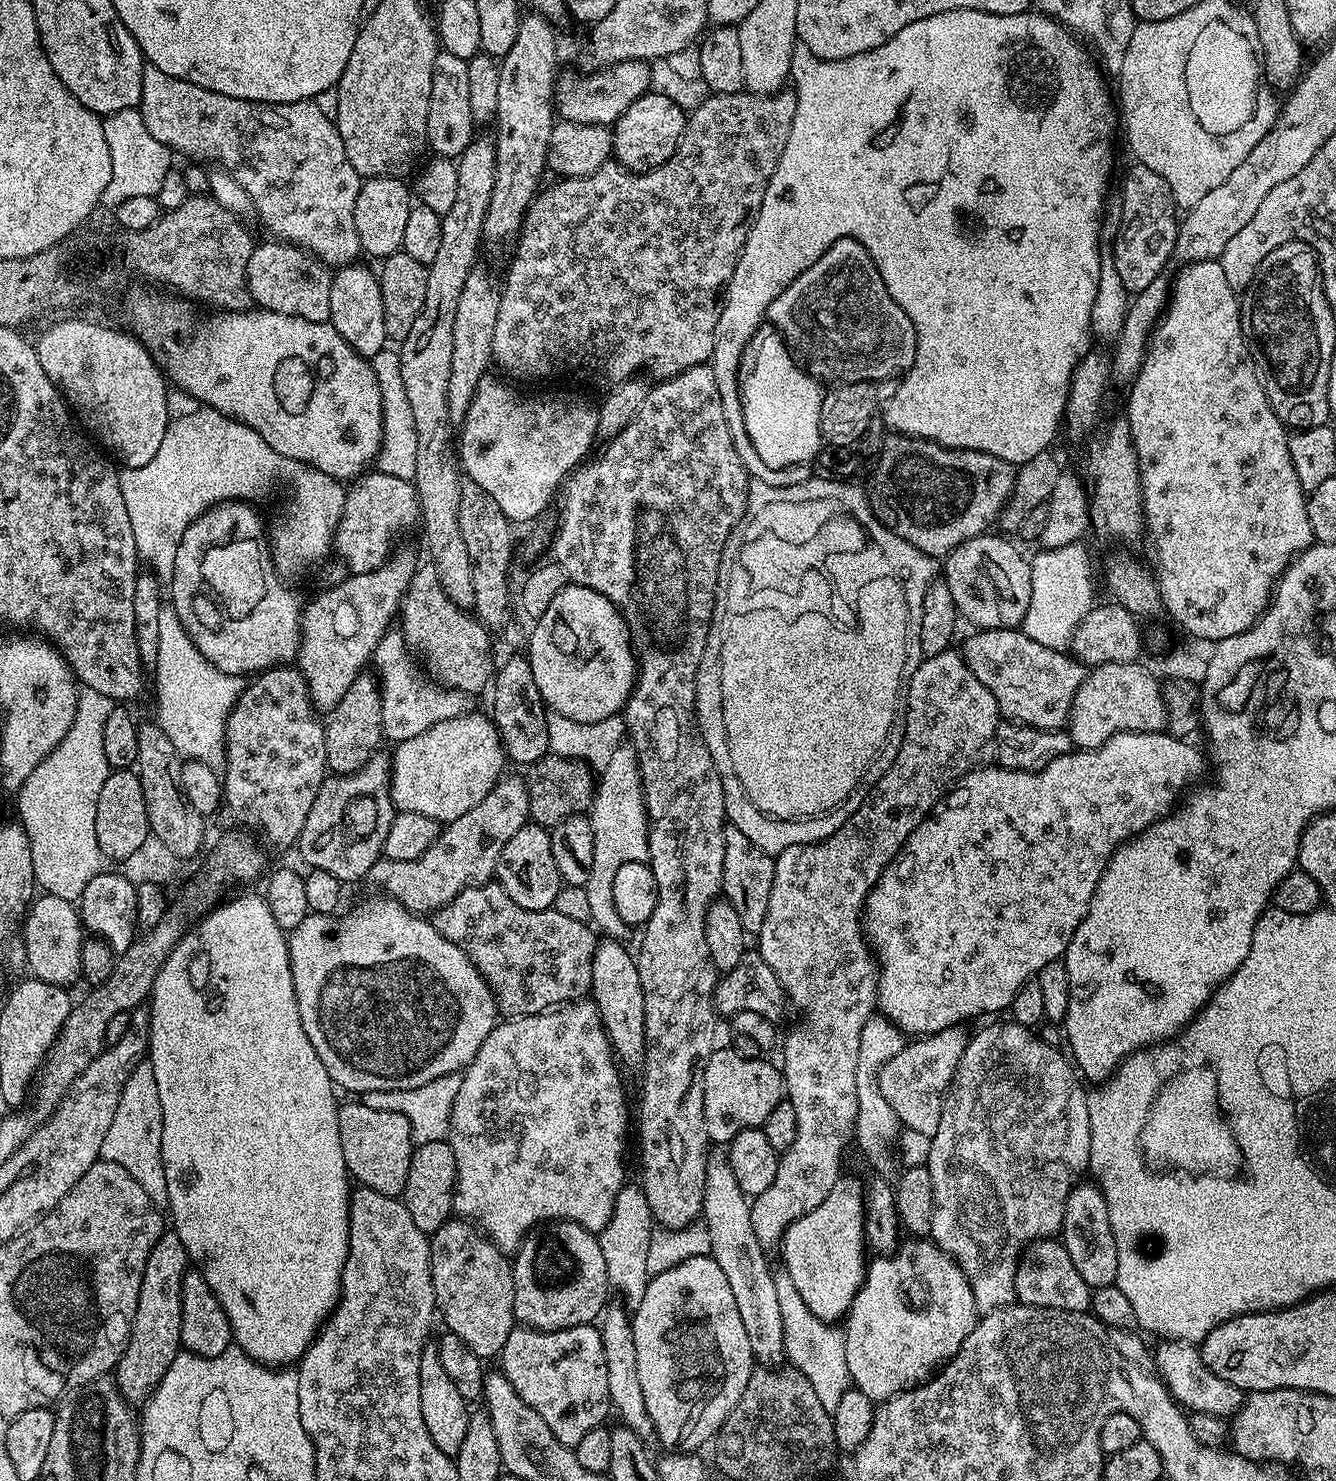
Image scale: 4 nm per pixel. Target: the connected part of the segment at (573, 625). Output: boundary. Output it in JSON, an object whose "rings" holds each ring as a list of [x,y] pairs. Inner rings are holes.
{"rings":[[[568,582],[560,593],[555,594],[553,602],[546,612],[542,614],[531,626],[532,637],[528,640],[528,652],[526,658],[530,662],[530,670],[534,670],[534,682],[538,686],[540,696],[544,700],[545,705],[552,712],[562,714],[566,718],[570,718],[574,722],[602,722],[606,718],[623,713],[625,704],[628,703],[628,695],[632,693],[632,688],[636,684],[636,674],[638,671],[638,656],[634,651],[634,641],[632,633],[628,631],[628,623],[624,621],[624,615],[620,613],[620,609],[613,606],[602,594],[598,594],[598,590],[590,590],[581,584]]]}

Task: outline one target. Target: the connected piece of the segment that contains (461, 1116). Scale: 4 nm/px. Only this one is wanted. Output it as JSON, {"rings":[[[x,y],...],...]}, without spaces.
{"rings":[[[591,999],[574,1000],[570,1004],[557,1006],[547,1012],[501,1019],[496,1028],[490,1030],[490,1034],[486,1034],[486,1042],[478,1046],[478,1054],[474,1054],[474,1058],[464,1069],[462,1087],[458,1090],[458,1098],[454,1098],[454,1110],[450,1110],[450,1126],[446,1139],[454,1150],[456,1163],[453,1213],[457,1217],[471,1220],[492,1244],[505,1254],[515,1253],[524,1237],[537,1224],[549,1220],[573,1220],[578,1226],[599,1234],[606,1226],[606,1222],[610,1222],[620,1189],[626,1183],[624,1155],[628,1152],[628,1096],[624,1093],[620,1072],[622,1073],[621,1065],[612,1055],[608,1035]]]}

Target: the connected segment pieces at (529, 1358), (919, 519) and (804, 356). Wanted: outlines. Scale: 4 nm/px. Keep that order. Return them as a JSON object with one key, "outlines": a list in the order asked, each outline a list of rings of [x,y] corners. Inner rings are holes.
{"outlines":[[[[592,1324],[570,1326],[553,1332],[541,1332],[527,1326],[517,1326],[512,1329],[510,1338],[506,1338],[506,1346],[502,1346],[498,1357],[499,1371],[518,1390],[518,1398],[535,1410],[550,1426],[554,1438],[570,1449],[575,1449],[578,1442],[582,1442],[584,1435],[590,1430],[601,1427],[604,1420],[610,1416],[608,1402],[608,1387],[606,1386],[606,1354],[602,1354],[602,1338],[599,1327]]],[[[892,434],[874,461],[870,499],[874,514],[894,535],[904,538],[919,550],[935,558],[947,557],[959,544],[970,538],[983,536],[997,523],[1000,512],[1007,504],[1016,485],[1016,468],[1005,460],[994,458],[978,450],[943,448],[932,440],[919,440],[917,436]]],[[[851,236],[832,243],[831,246],[827,248],[826,254],[824,254],[818,262],[814,262],[814,265],[810,266],[809,270],[804,270],[802,274],[771,303],[771,306],[768,308],[767,319],[769,323],[777,327],[794,358],[811,376],[824,382],[828,380],[834,382],[833,384],[877,383],[881,382],[880,380],[886,380],[892,376],[897,375],[896,377],[899,377],[912,368],[914,358],[917,354],[917,332],[914,330],[914,324],[911,322],[910,316],[898,306],[898,302],[896,302],[890,292],[886,290],[886,284],[882,281],[880,271],[877,270],[873,259],[870,258],[869,251]]]]}

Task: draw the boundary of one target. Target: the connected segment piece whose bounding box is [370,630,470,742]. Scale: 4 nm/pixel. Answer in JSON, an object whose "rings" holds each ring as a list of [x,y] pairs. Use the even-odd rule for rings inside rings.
{"rings":[[[390,630],[385,634],[382,642],[378,642],[372,651],[370,664],[376,667],[374,672],[380,682],[384,736],[392,739],[392,742],[414,738],[438,722],[446,722],[469,711],[469,697],[465,693],[445,688],[426,675],[400,630]]]}

